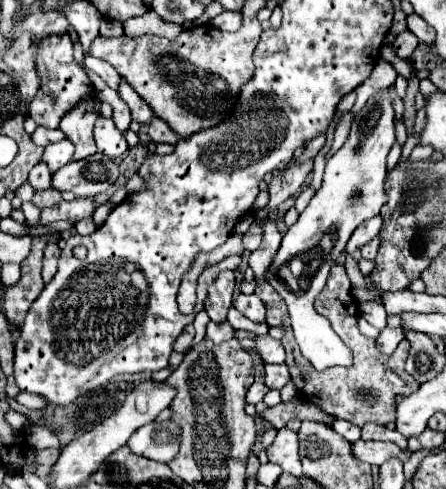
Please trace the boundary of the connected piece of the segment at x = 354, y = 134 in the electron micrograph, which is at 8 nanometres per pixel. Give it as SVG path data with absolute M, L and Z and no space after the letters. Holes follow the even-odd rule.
M388 89L378 91L374 97L368 99L364 109L358 113L356 121L352 123L350 135L342 145L342 149L326 161L324 183L320 191L316 191L310 205L300 213L298 221L282 237L282 245L266 275L266 281L286 301L296 343L302 355L314 365L316 371L334 365L342 365L342 367L352 365L352 351L332 331L328 319L314 311L314 299L322 291L330 267L334 265L336 257L344 251L354 229L362 221L378 215L380 207L384 205L386 157L396 141L394 121L396 117L394 117L392 101L388 97ZM372 109L382 109L380 117L370 131L364 131L362 127L368 127L366 123L372 117Z

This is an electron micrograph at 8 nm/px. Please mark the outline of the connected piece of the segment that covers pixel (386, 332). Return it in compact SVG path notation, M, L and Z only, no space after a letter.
M384 327L382 329L382 333L378 335L378 339L376 339L376 345L378 345L378 349L382 351L382 353L392 353L398 345L400 345L400 341L404 341L406 339L406 335L404 335L404 329L402 327Z

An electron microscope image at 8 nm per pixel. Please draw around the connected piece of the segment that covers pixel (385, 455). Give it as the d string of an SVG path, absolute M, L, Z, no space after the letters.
M358 439L350 447L352 447L352 455L356 455L356 459L360 459L364 463L370 463L370 465L380 465L380 463L384 463L390 457L398 457L402 461L410 459L410 451L402 451L394 443Z

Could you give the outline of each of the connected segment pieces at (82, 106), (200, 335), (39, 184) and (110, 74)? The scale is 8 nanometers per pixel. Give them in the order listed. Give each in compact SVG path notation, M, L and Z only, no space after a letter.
M88 99L88 101L78 103L60 121L60 129L64 131L66 139L72 141L74 147L76 147L74 159L86 159L88 155L96 153L92 129L94 129L94 121L100 115L98 109L100 109L100 101L98 99Z
M202 310L200 313L196 315L193 322L196 334L192 342L192 345L190 345L190 349L192 349L194 345L198 344L200 341L204 339L206 326L209 322L210 318L208 317L207 313L204 310Z
M38 163L28 176L28 183L32 185L35 190L50 189L50 183L52 183L52 173L48 171L48 165L46 163Z
M86 53L86 55L84 55L84 67L90 69L90 71L94 71L94 73L98 73L98 75L108 83L108 87L112 87L112 89L118 87L120 75L118 75L116 69L114 69L112 65L108 65L106 61L96 59L96 57L92 57L90 53Z

